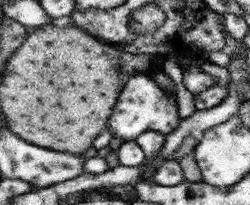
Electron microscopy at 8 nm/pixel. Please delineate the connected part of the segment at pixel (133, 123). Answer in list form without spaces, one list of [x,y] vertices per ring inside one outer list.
[[[148,70],[136,73],[126,81],[126,90],[122,90],[122,102],[118,102],[118,110],[114,110],[114,118],[110,118],[108,130],[116,138],[135,141],[146,131],[158,131],[167,135],[176,130],[180,124],[176,93],[168,93],[164,87],[160,87],[154,73]]]

